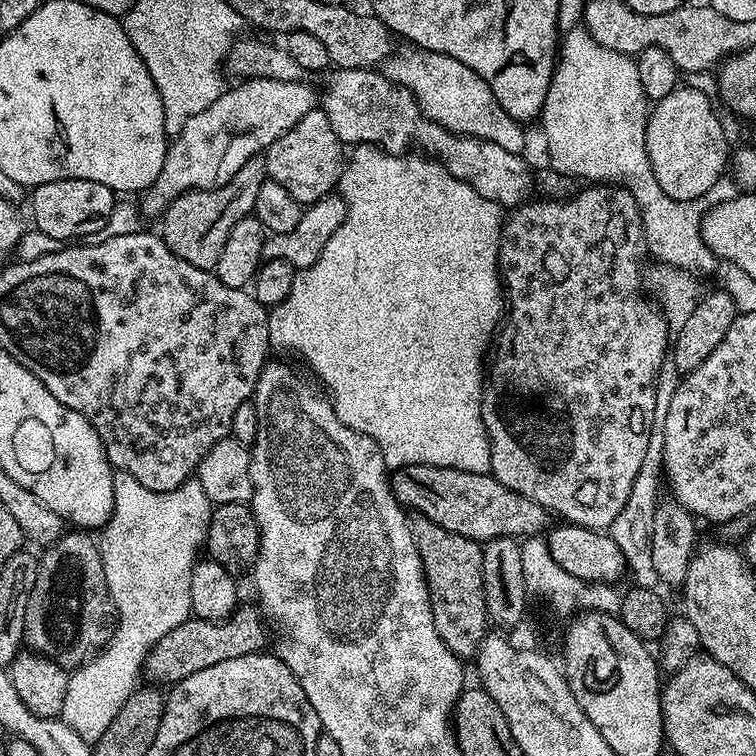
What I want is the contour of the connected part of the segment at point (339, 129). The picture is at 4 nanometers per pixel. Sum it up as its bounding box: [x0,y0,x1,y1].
[322,68,534,210]

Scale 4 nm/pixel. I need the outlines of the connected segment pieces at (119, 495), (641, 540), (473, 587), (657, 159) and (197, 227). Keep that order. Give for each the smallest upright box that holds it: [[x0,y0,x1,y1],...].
[[60,473,213,745],[610,439,664,588],[410,515,490,657],[646,86,730,201],[162,155,266,269]]

